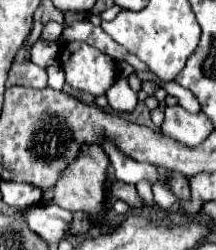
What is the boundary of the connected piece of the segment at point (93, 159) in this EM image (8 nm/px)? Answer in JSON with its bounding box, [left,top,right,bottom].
[44,145,110,227]

